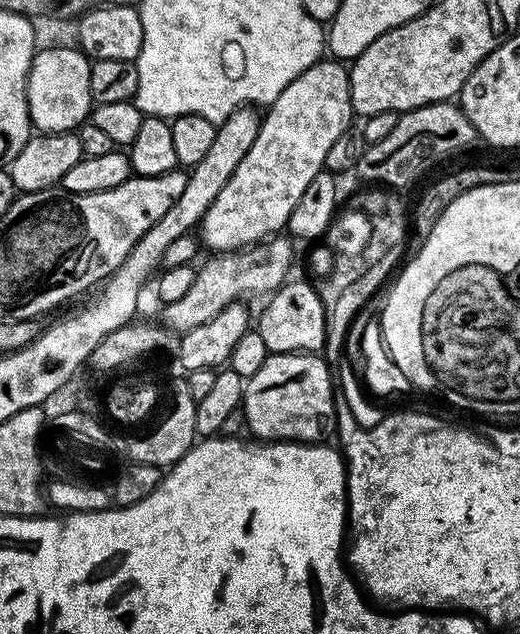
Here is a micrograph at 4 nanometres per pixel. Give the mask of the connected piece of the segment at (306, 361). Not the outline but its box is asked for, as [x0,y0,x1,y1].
[242,353,337,444]

